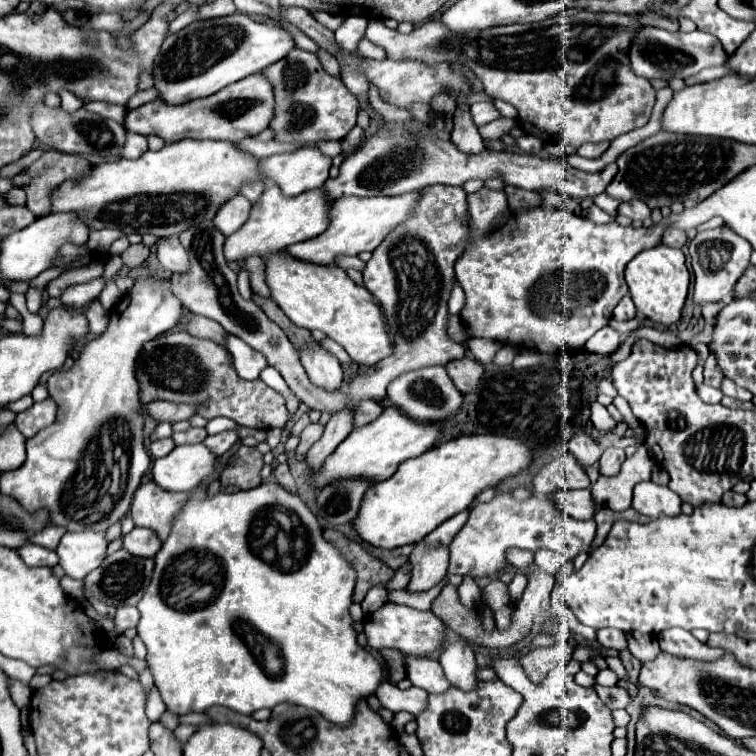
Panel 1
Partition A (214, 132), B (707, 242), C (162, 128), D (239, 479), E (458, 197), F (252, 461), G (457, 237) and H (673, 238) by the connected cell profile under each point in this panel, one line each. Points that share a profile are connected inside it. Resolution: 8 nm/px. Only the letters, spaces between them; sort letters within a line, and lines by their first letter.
A C
B
D F
E G
H

